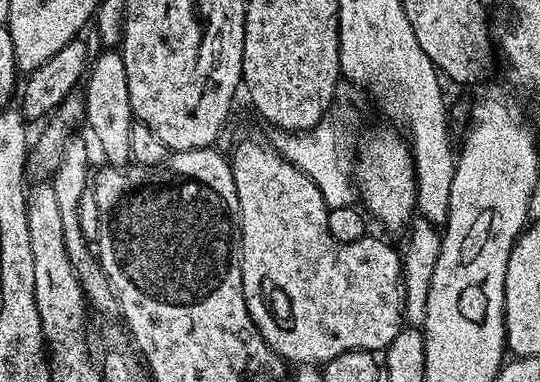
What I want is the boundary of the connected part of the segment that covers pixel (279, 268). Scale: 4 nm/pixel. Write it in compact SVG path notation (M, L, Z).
M245 137L231 152L233 178L235 179L235 195L239 195L239 215L241 216L241 278L243 279L243 299L247 303L247 311L255 323L255 327L263 335L263 339L274 351L280 355L281 360L292 363L294 366L324 366L325 362L335 359L335 355L343 355L343 351L352 349L367 349L370 351L383 351L399 335L403 328L403 257L385 241L377 237L366 235L360 237L355 243L339 243L329 233L327 219L328 207L325 205L323 195L315 183L299 167L292 165L287 158L274 149L268 140L260 141L257 137Z

